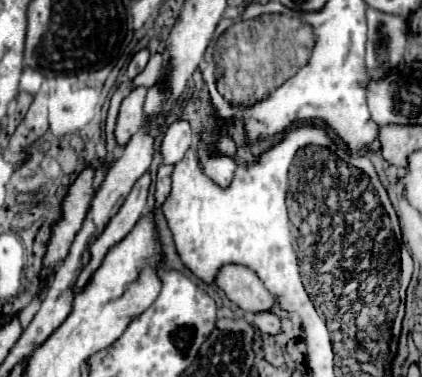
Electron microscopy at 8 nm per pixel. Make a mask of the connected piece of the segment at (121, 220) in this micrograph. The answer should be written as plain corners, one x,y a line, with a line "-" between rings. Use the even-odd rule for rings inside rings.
149,173
139,177
139,181
133,185
131,193
127,195
127,199
121,205
121,209
117,211
117,215
107,223
105,231
97,237
97,243
93,243
93,259
89,261
89,267
85,267
85,271
81,271
81,279
77,279
77,293
81,291
81,287
85,287
85,283
89,281
89,275
101,265
101,259
105,257
105,253
115,243
119,243
135,227
139,217
145,213
149,185
151,185

